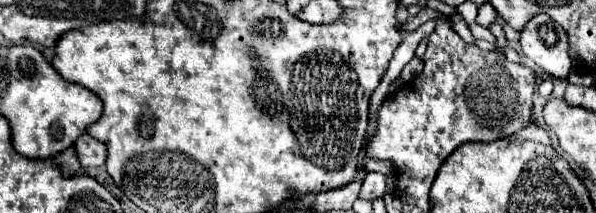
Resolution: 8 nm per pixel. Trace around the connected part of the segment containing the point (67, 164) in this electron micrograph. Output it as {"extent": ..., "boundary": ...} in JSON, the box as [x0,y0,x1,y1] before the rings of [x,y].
{"extent":[56,146,82,176],"boundary":[[[72,146],[68,150],[64,150],[62,154],[58,154],[56,162],[58,162],[64,176],[74,176],[74,174],[78,174],[82,170],[82,166],[78,162],[78,154],[76,154],[76,150]]]}

